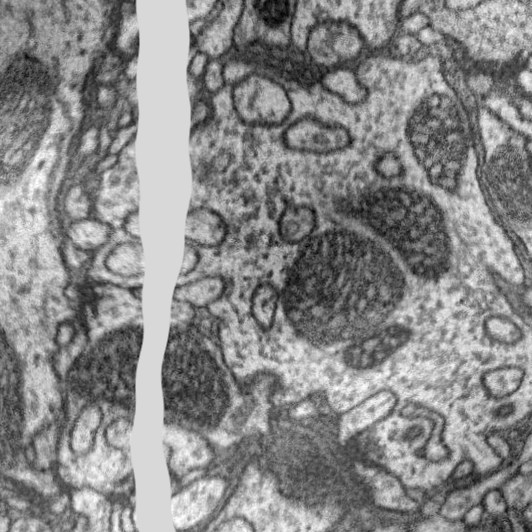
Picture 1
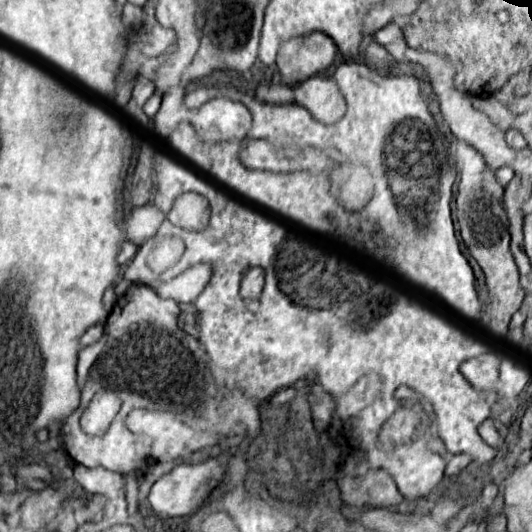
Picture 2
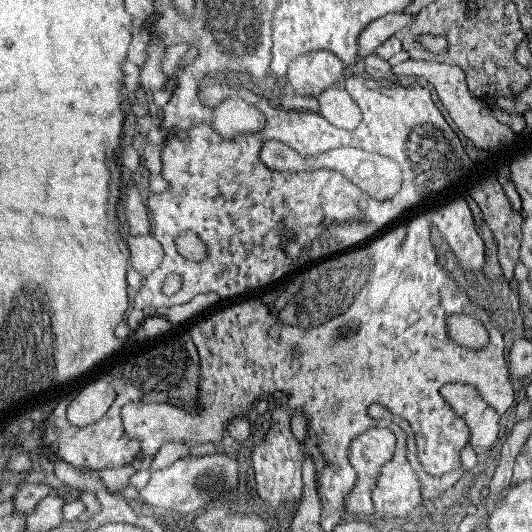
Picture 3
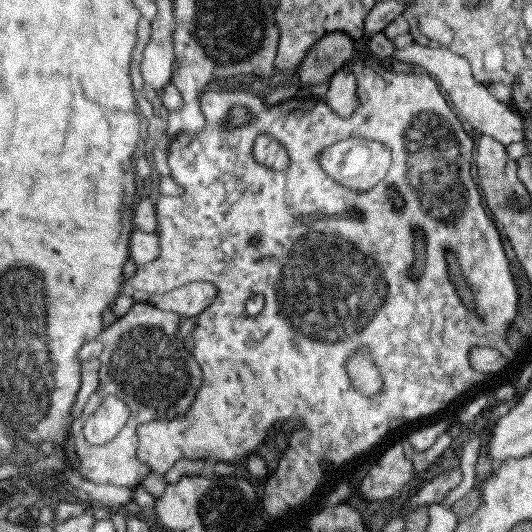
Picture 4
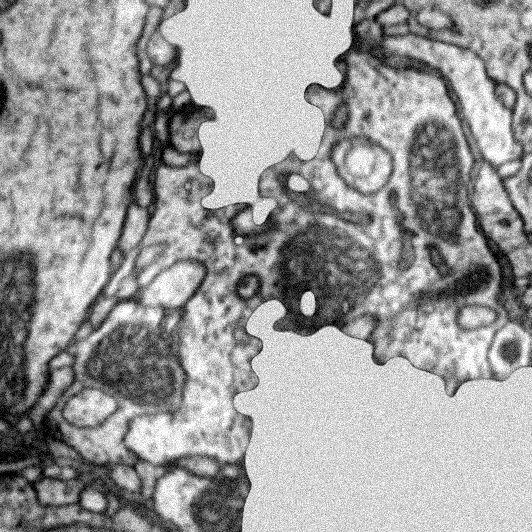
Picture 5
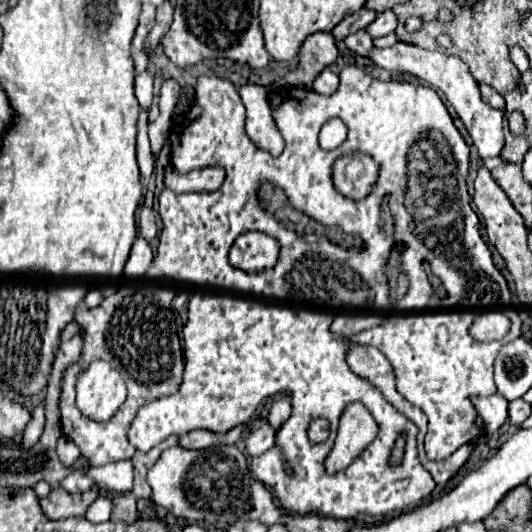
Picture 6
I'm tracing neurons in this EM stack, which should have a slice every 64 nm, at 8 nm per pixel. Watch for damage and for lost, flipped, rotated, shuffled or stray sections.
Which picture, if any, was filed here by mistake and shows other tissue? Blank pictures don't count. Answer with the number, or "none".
none

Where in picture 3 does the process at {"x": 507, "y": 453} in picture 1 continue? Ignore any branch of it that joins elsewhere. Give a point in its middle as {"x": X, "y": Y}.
{"x": 469, "y": 458}

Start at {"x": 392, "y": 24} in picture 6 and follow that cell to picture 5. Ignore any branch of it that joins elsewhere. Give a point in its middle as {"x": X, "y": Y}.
{"x": 398, "y": 14}

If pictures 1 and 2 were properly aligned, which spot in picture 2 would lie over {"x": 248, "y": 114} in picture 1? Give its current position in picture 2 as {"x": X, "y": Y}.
{"x": 207, "y": 140}

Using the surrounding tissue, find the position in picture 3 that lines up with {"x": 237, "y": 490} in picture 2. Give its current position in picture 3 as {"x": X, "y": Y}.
{"x": 233, "y": 490}

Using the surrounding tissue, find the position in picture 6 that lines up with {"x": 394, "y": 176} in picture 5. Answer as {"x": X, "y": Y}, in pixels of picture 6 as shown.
{"x": 387, "y": 182}

